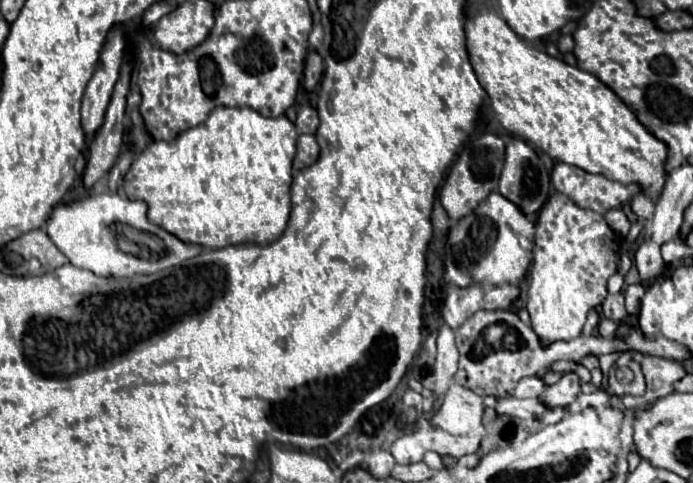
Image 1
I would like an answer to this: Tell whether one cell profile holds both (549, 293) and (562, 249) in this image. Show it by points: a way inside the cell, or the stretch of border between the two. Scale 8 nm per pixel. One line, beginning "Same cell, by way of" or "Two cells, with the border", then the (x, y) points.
Same cell, by way of (559, 272)

